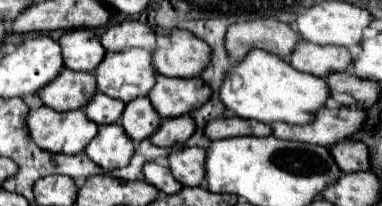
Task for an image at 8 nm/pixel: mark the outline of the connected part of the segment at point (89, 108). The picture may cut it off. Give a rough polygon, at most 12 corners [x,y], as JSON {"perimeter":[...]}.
{"perimeter":[[95,93],[83,107],[97,125],[117,123],[125,103]]}

